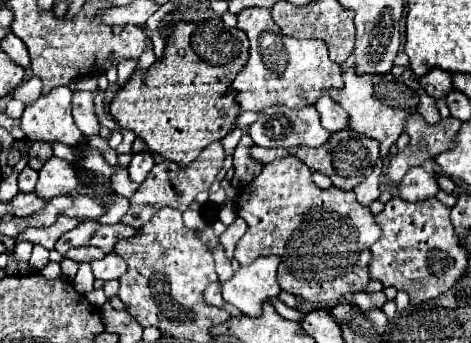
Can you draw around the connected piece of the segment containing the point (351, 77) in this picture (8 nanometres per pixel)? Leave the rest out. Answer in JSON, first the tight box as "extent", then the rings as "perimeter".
{"extent":[329,65,439,160],"perimeter":[[[355,65],[343,71],[343,89],[331,89],[329,95],[335,103],[339,103],[347,115],[349,115],[349,127],[357,133],[363,133],[367,137],[373,137],[381,145],[380,160],[385,158],[389,147],[397,141],[397,137],[403,133],[405,117],[419,111],[427,123],[439,123],[439,111],[435,107],[435,99],[425,93],[425,89],[419,85],[419,81],[413,77],[413,73],[407,69],[403,77],[393,77],[391,73],[385,75],[359,75],[355,73]]]}

